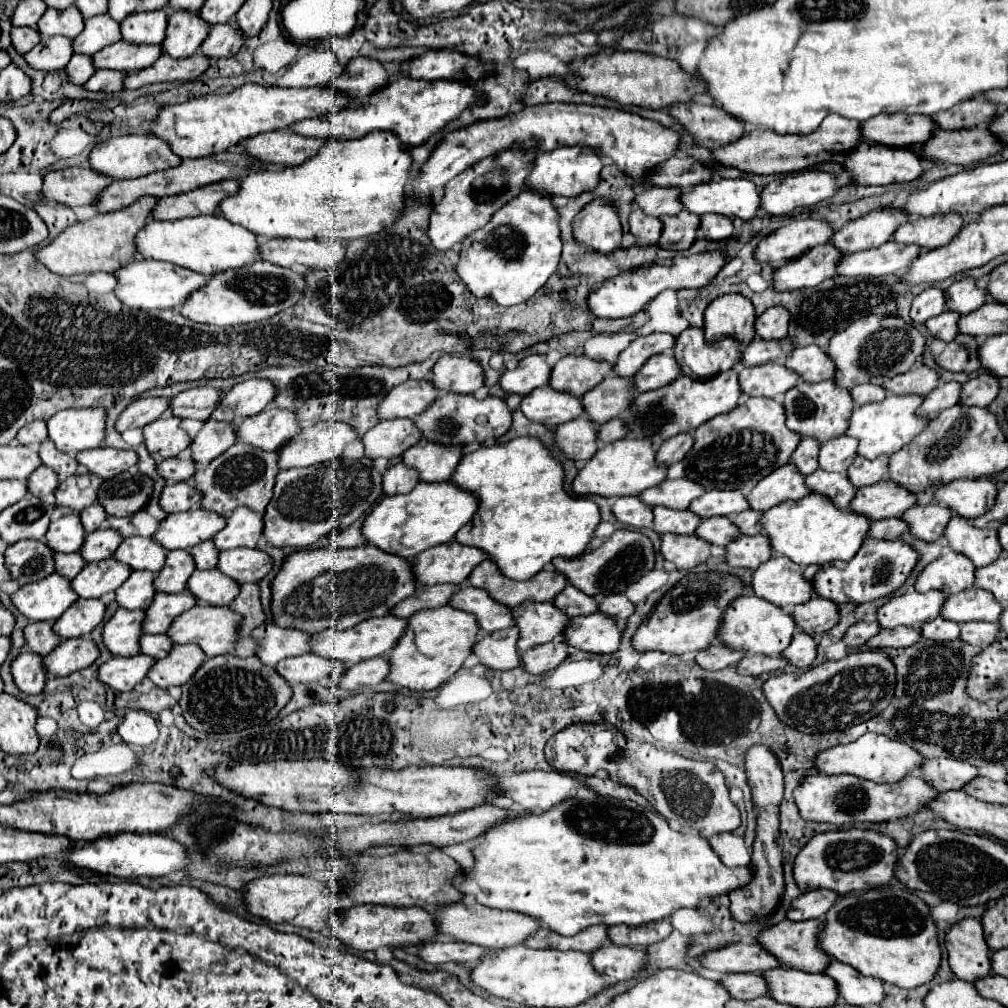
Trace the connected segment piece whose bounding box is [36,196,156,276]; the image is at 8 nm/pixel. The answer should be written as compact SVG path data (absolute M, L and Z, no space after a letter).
M144 196L144 198L138 198L136 202L132 202L132 206L124 206L120 210L108 212L108 214L98 214L86 222L76 222L76 224L68 226L62 234L58 234L48 246L36 250L36 260L60 276L88 274L88 272L96 272L96 270L114 272L136 256L134 236L150 218L154 204L156 204L156 198Z

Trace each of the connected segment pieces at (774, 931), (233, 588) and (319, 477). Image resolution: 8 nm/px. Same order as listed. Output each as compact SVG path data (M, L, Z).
M784 920L762 930L758 934L758 944L762 950L768 950L768 954L772 954L782 966L804 972L822 972L832 958L816 944L816 936L822 928L820 922L822 920Z
M196 570L188 580L188 590L206 604L212 606L228 606L236 594L240 592L240 586L232 582L232 578L224 578L220 570Z
M342 458L310 468L280 470L274 498L264 514L264 538L276 548L312 548L320 538L330 536L334 530L350 528L358 518L368 514L382 496L382 474L370 458Z

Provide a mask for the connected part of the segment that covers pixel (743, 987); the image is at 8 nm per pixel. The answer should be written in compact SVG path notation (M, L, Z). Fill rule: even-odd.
M724 974L720 984L738 1000L752 1000L768 994L766 982L760 974Z

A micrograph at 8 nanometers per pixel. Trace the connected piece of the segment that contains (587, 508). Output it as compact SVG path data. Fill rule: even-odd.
M534 436L514 438L506 444L482 446L476 452L466 454L458 468L452 474L452 480L462 490L468 490L478 496L480 508L474 514L472 522L466 524L458 534L456 540L466 546L482 548L490 554L490 558L498 564L504 576L512 580L528 580L538 574L548 562L556 556L562 558L576 558L580 556L588 542L594 536L594 530L600 524L600 508L594 500L586 496L568 494L564 490L564 466L554 458L554 454Z

